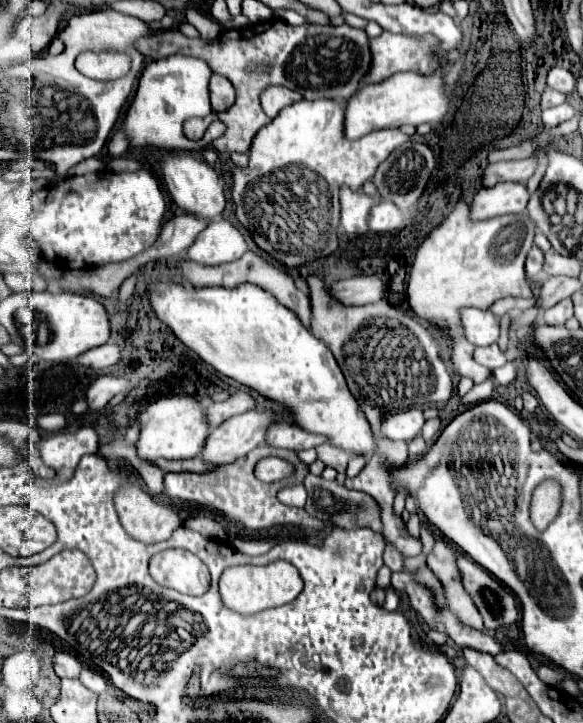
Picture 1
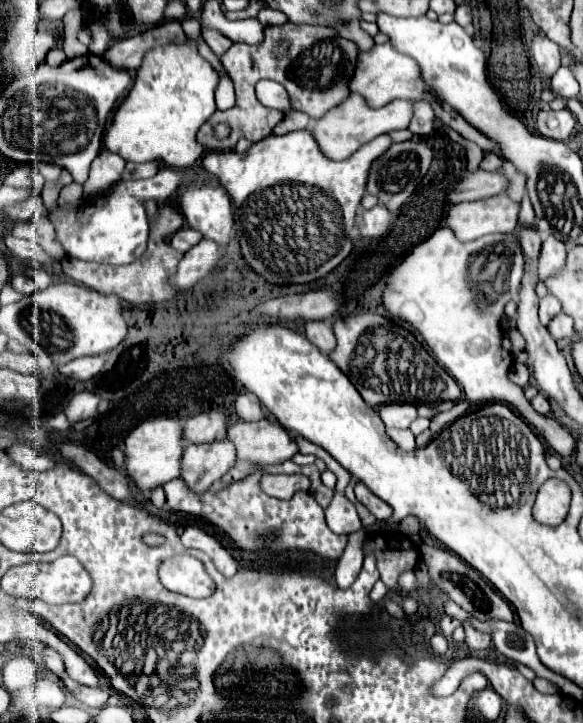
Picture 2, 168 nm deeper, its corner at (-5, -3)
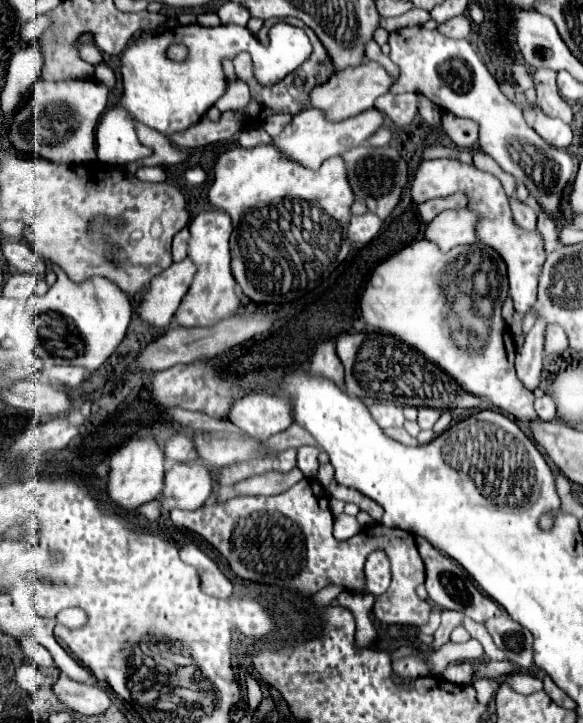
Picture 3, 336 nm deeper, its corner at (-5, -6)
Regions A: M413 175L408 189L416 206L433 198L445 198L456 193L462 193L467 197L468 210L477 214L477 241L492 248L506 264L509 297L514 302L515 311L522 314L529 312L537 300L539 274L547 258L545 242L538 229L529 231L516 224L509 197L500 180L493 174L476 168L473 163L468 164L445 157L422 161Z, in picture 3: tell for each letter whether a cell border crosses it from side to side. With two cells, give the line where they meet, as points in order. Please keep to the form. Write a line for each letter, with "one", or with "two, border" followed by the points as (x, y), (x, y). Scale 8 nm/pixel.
A: one

